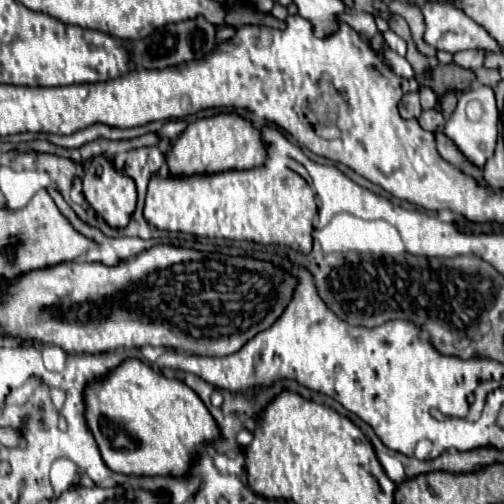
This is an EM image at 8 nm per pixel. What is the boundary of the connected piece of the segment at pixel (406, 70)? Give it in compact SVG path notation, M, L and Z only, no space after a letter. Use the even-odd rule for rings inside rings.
M389 47L385 49L383 57L385 57L387 67L389 67L393 73L397 73L399 77L405 77L405 79L413 79L413 77L415 77L415 71L413 71L413 67L409 65L409 61L407 61L405 57L397 55L395 51L391 51Z

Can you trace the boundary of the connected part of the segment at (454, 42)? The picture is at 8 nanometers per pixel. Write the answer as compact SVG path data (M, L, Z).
M425 3L421 11L427 23L423 39L435 49L449 53L463 49L483 49L491 53L497 49L497 41L471 17L463 15L463 11L451 7L451 3Z

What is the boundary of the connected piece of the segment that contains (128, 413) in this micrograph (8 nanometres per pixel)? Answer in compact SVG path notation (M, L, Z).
M127 359L115 371L111 371L107 379L91 383L85 391L85 403L89 429L97 439L103 461L115 473L131 477L189 477L197 457L221 437L217 421L193 389L189 389L183 381L165 377L139 359Z

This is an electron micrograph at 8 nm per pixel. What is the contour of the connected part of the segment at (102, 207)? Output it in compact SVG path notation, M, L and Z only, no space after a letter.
M93 159L83 175L83 195L87 205L107 221L107 225L121 229L129 223L131 213L135 209L135 201L137 201L137 189L135 183L131 183L131 179L127 179L127 175L123 175L123 171L115 171L115 167L111 163L107 163L107 159Z

